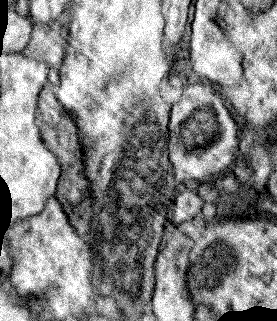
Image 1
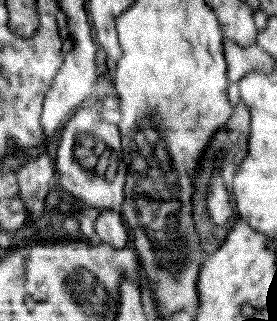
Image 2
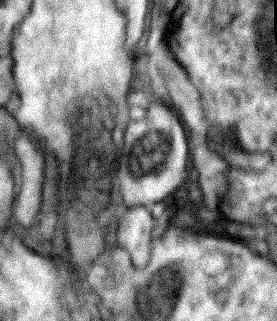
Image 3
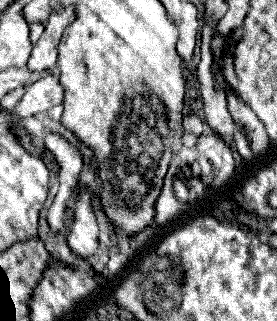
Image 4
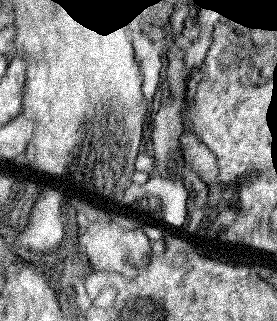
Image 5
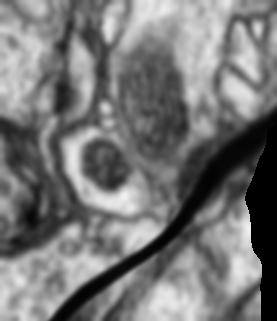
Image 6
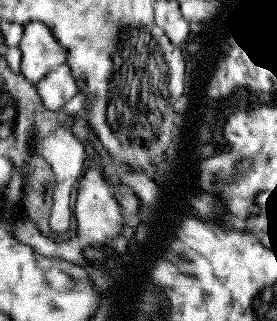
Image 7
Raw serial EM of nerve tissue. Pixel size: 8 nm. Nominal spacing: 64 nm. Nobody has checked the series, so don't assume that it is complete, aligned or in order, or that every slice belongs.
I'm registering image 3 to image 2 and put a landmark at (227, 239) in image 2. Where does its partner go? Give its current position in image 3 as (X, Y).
(24, 243)

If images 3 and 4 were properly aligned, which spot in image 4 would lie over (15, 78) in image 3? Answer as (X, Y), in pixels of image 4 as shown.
(59, 85)

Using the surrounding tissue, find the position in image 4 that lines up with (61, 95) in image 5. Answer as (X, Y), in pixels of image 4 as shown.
(94, 47)

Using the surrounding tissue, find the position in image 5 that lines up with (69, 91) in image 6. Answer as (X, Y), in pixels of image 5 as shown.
(177, 150)

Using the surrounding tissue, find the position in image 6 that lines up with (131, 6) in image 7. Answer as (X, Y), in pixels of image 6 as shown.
(157, 6)

